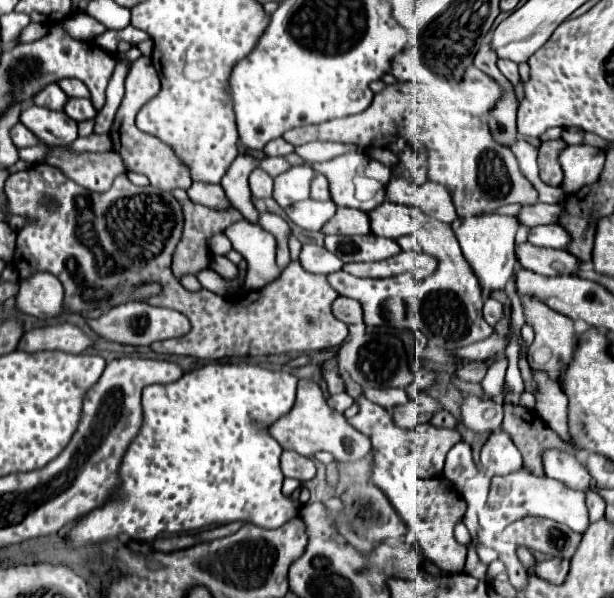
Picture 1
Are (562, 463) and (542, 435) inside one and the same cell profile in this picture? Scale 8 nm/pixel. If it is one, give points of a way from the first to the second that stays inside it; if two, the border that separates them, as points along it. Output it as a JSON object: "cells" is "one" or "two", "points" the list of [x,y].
{"cells":"two","points":[[545,475],[544,467],[542,464],[542,454],[547,449],[559,449],[559,451],[568,451],[570,454],[576,455]]}

